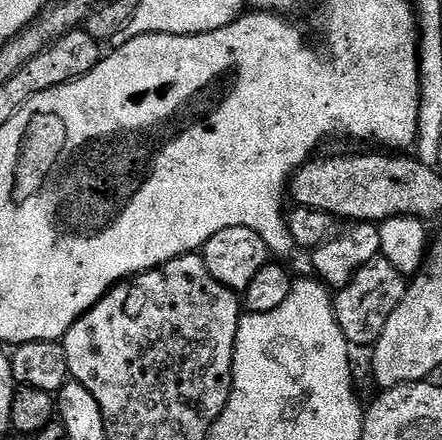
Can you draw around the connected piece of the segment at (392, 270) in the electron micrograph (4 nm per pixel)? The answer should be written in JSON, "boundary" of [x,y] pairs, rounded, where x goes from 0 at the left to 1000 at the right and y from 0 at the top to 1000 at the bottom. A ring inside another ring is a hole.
{"boundary":[[[871,589],[835,593],[787,643],[787,652],[762,659],[753,677],[756,714],[769,734],[769,752],[778,752],[785,775],[794,786],[828,784],[844,789],[869,761],[869,743],[878,743],[878,723],[887,707],[905,698],[905,680],[919,668],[921,632],[887,598]]]}

